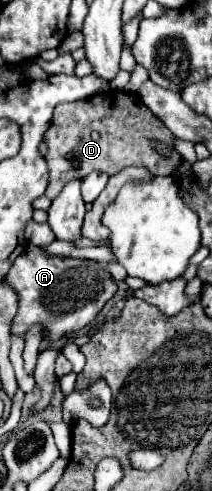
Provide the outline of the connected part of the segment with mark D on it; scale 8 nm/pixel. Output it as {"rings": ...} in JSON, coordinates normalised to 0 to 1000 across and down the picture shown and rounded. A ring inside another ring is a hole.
{"rings":[[[571,181],[476,185],[410,202],[297,210],[259,218],[250,255],[212,271],[231,336],[231,381],[222,401],[259,405],[307,373],[335,365],[392,365],[429,348],[552,356],[580,340],[693,340],[722,356],[816,356],[863,320],[816,299],[825,275],[788,267],[778,251],[731,238],[646,189],[590,189]],[[722,283],[807,299],[797,316],[759,316],[722,299]]]}

